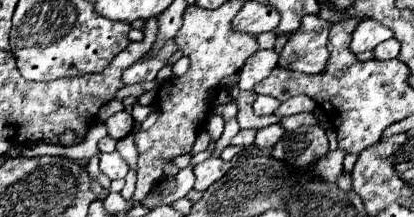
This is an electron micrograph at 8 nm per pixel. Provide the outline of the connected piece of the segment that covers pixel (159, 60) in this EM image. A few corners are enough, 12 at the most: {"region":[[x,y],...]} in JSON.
{"region":[[169,41],[157,57],[133,63],[123,71],[123,85],[153,81],[177,51]]}

